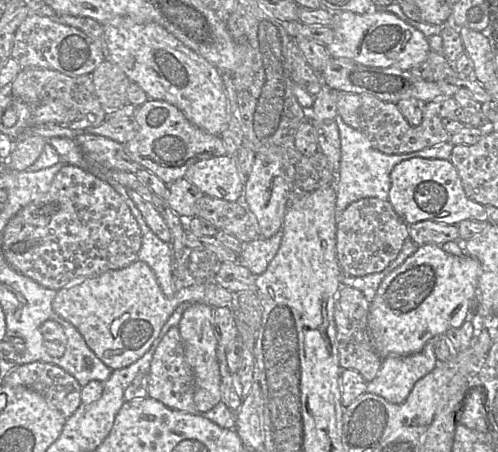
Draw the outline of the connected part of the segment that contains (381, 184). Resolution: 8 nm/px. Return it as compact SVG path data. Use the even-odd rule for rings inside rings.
M338 115L333 119L340 135L340 167L336 186L336 214L340 214L349 204L362 198L388 200L391 187L390 174L393 168L404 160L421 157L426 159L449 159L454 145L449 141L407 154L384 154L373 148L370 141L358 129L344 123Z

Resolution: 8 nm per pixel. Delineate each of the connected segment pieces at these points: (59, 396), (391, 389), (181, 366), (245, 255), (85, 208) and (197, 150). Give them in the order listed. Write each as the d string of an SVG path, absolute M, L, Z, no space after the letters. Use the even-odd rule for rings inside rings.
M35 361L16 366L4 378L3 385L24 386L41 394L47 403L69 418L82 403L82 386L61 367Z
M430 342L418 353L386 357L376 377L368 382L366 392L381 396L393 404L402 404L416 382L436 366L435 348Z
M171 327L159 342L150 363L147 396L165 406L187 413L198 413L194 403L195 379L185 357L184 342L177 327Z
M280 229L270 238L259 237L245 243L239 253L238 263L255 275L264 273L279 249L281 238L282 232Z
M71 164L61 167L45 194L9 220L2 238L3 254L13 269L56 291L134 263L141 246L141 228L121 195L90 171Z
M147 100L139 106L134 119L137 133L125 144L128 154L167 184L184 177L188 168L197 161L227 154L219 136L200 129L179 108L166 101Z

